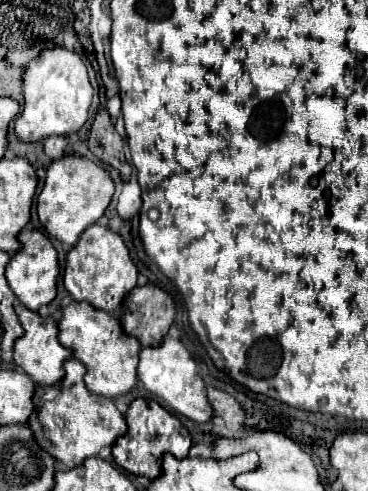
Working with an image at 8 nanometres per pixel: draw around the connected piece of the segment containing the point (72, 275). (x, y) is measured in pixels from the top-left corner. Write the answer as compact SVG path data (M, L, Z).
M92 224L86 228L76 246L68 252L64 270L66 290L74 300L86 300L98 310L116 312L122 306L126 294L130 294L130 290L136 286L136 278L138 268L134 266L124 240L106 226Z

